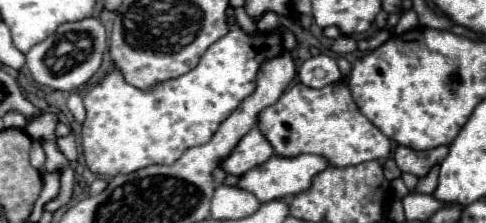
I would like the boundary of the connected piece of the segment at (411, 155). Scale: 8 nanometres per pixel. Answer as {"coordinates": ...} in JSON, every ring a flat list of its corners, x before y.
{"coordinates":[[399,145,395,149,393,157,397,161,397,167,403,173,413,173,417,177,423,177,435,163,441,163,447,157,447,153,449,153,447,145,427,149,427,151,415,151,415,149,409,149,405,145]]}

